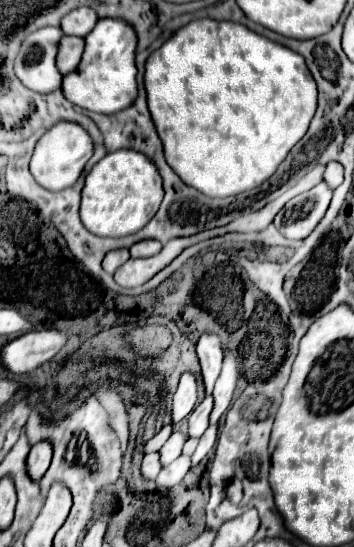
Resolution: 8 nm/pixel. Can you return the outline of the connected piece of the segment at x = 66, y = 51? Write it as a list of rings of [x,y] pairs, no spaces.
[[[64,36],[64,40],[60,40],[58,68],[62,74],[70,74],[78,68],[84,54],[84,44],[86,42],[80,36]]]

